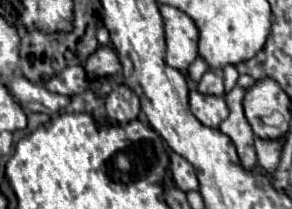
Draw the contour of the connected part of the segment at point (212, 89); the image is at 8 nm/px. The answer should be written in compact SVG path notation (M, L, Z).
M207 71L203 75L203 79L199 81L199 85L197 85L197 91L203 93L203 95L217 95L217 97L221 97L225 93L223 77L219 73L215 73L215 71Z

